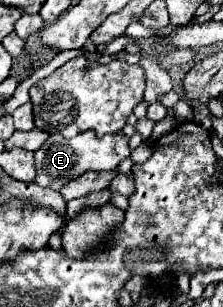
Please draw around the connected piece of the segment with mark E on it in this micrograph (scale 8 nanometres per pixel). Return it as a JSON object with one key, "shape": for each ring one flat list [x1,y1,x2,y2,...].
{"shape":[[87,130,87,132,83,132,71,140,59,136,59,134,51,134,47,138,47,144,43,144,43,148,39,148,35,152,35,170,37,170,35,184,47,186,47,188,59,192,67,182,75,180,77,176,81,176,89,170,95,170,95,172,117,170,119,162,123,158,127,158,129,154,131,154,131,150,127,146,127,138,123,136,123,132,97,138,95,132]]}

